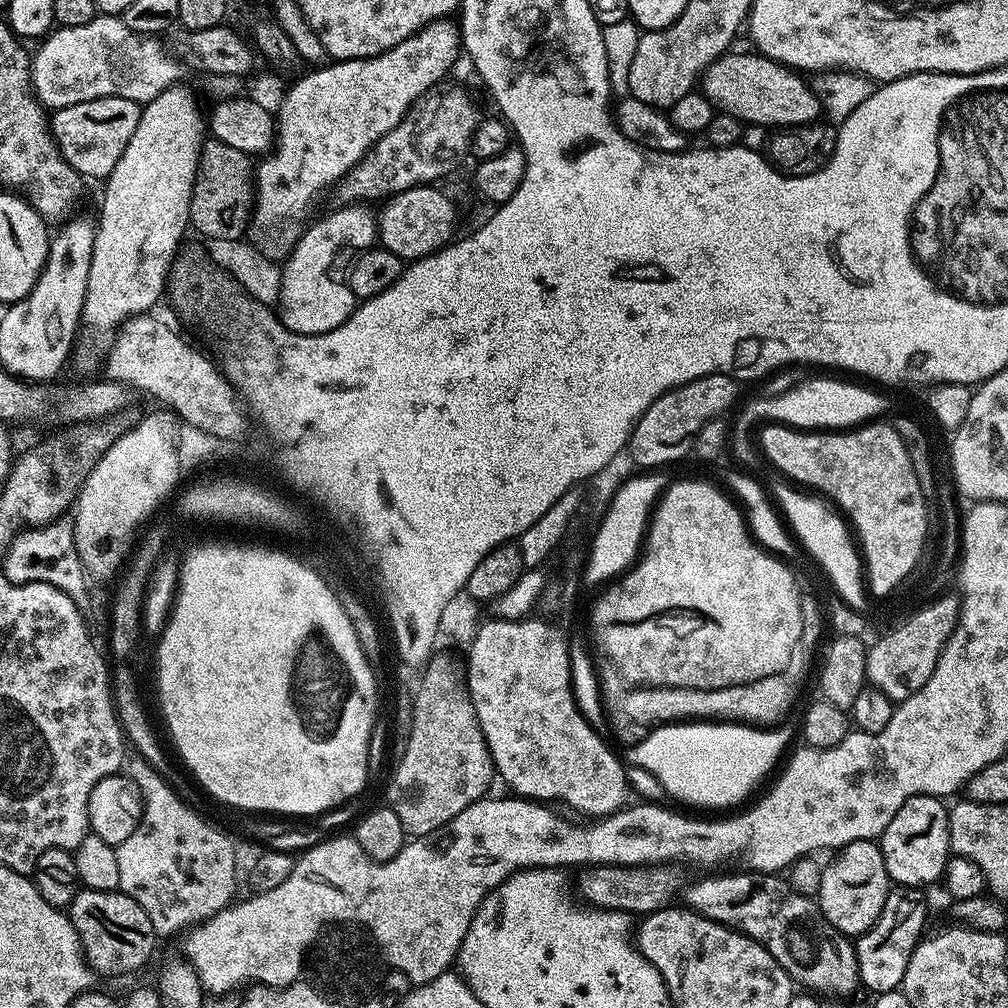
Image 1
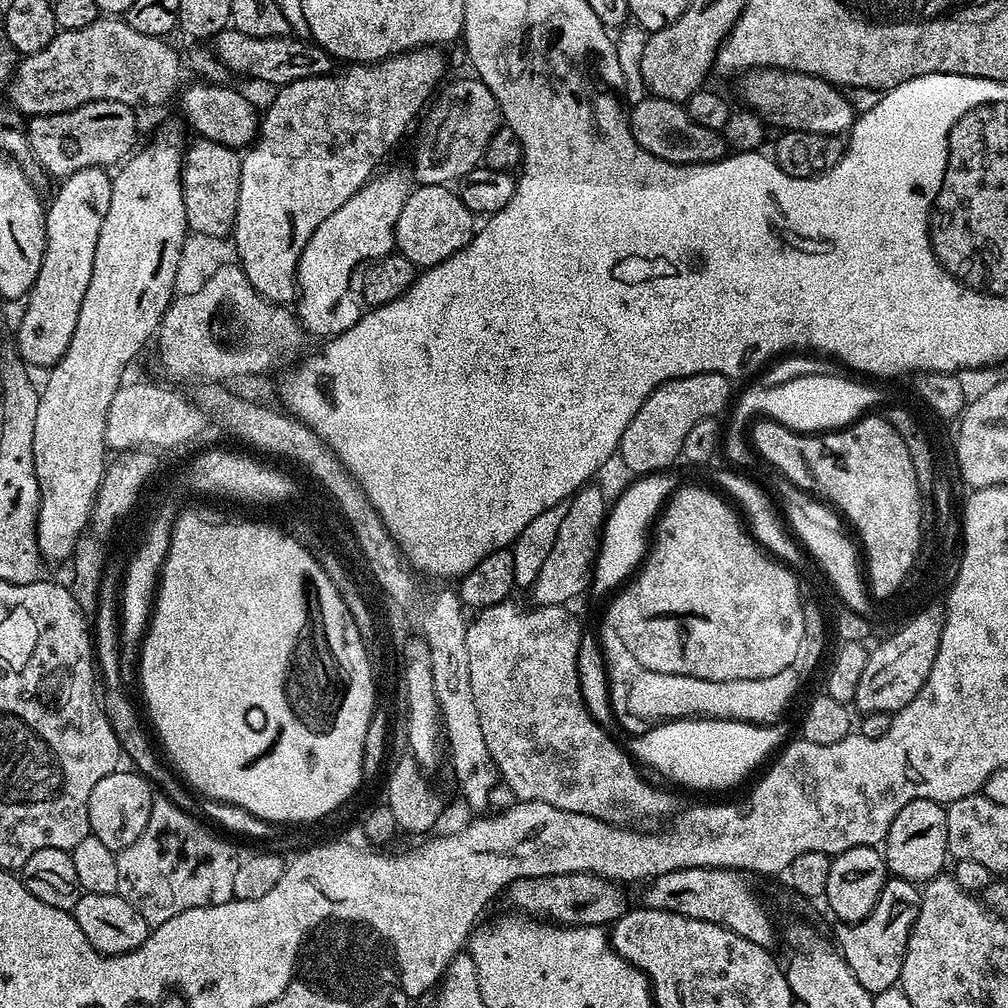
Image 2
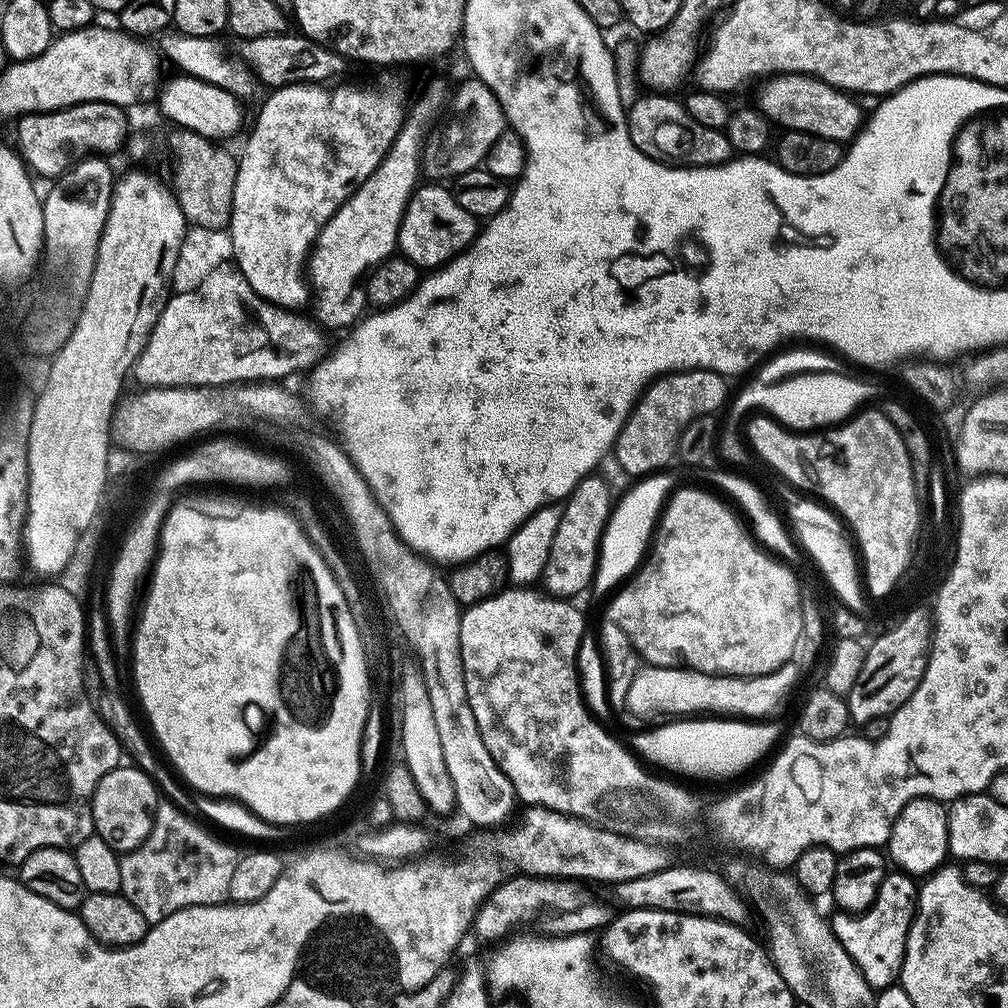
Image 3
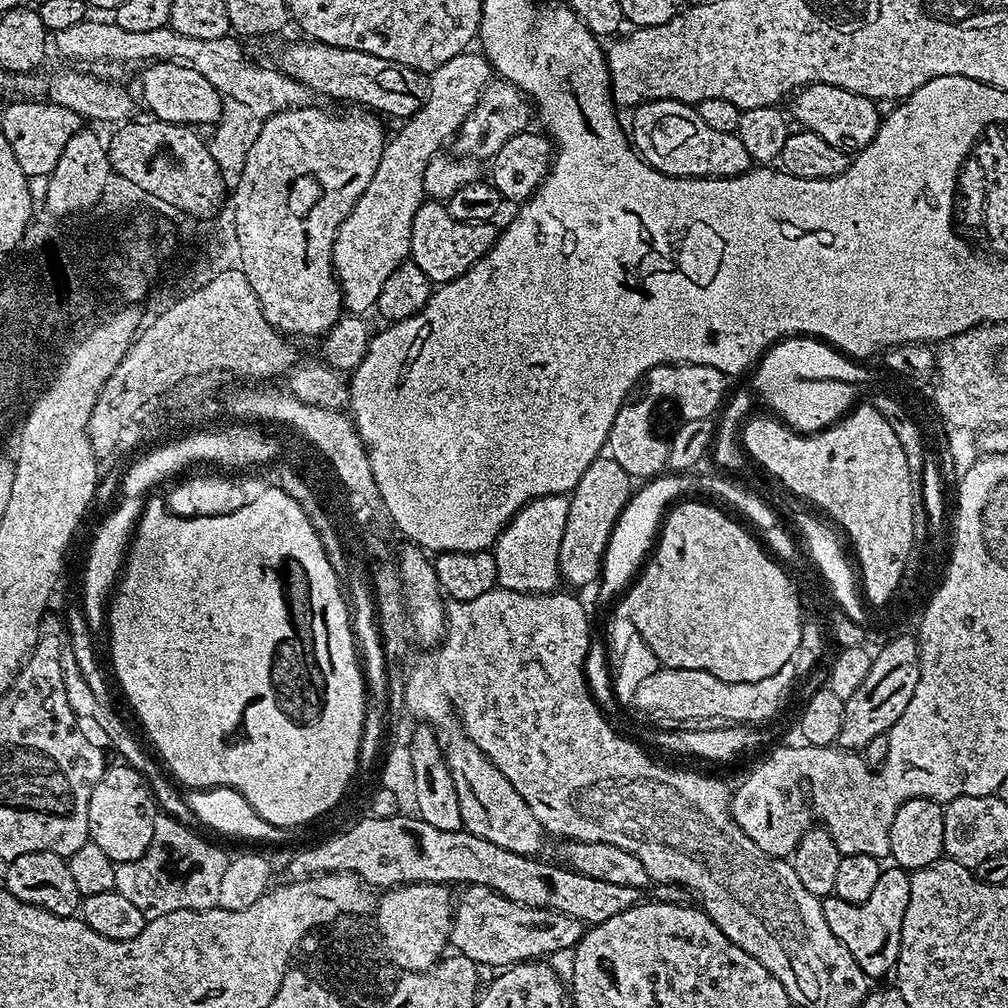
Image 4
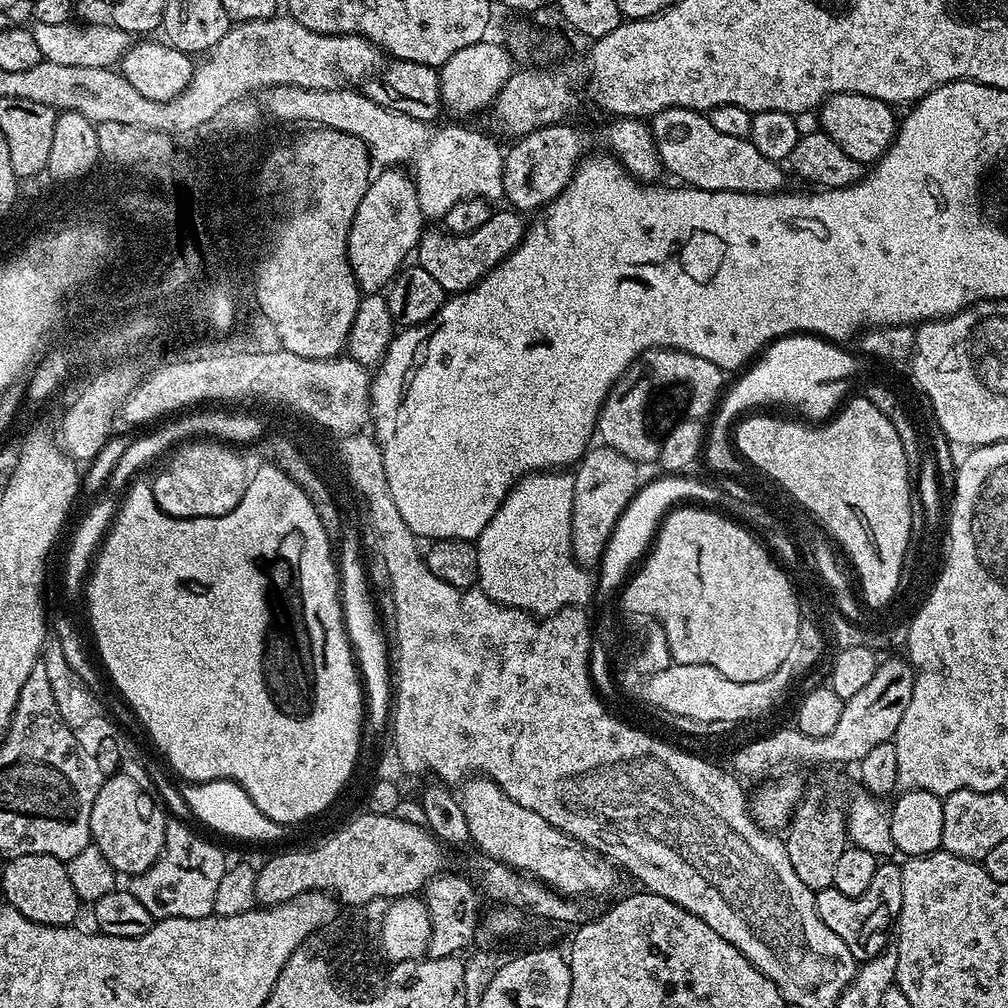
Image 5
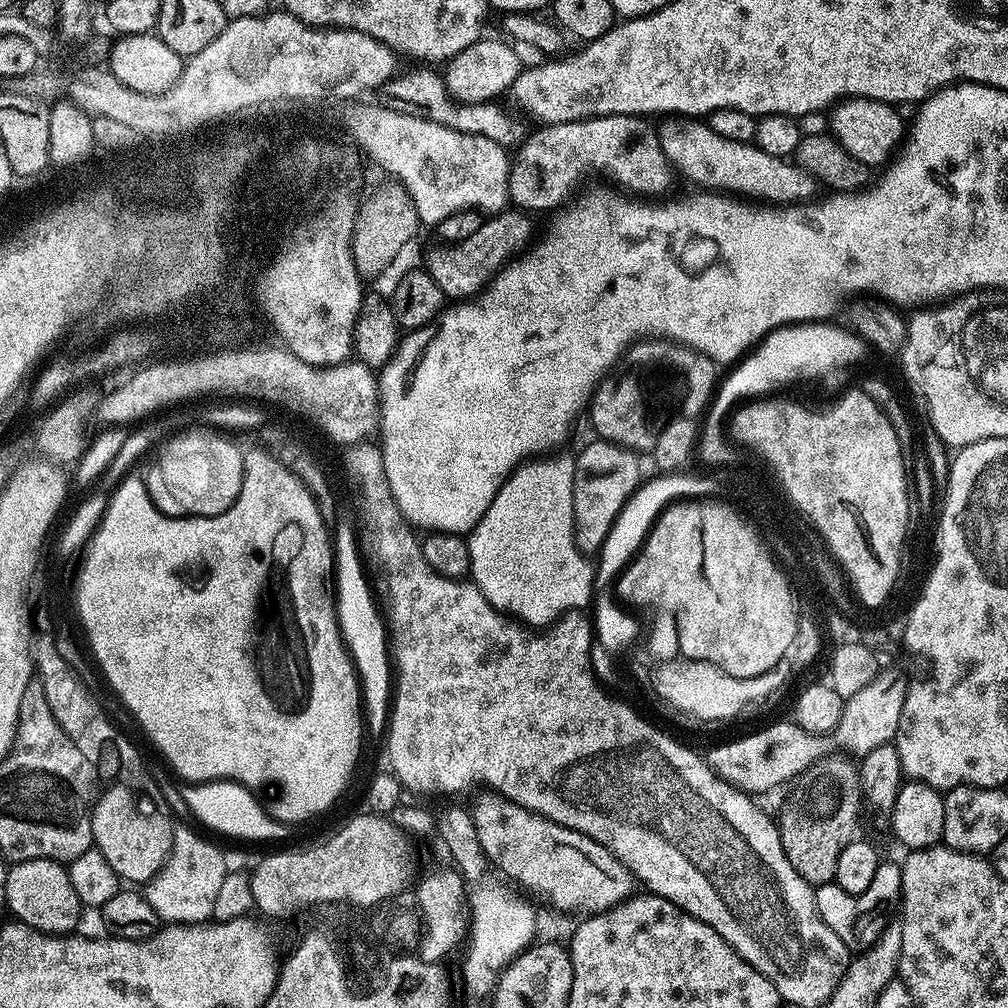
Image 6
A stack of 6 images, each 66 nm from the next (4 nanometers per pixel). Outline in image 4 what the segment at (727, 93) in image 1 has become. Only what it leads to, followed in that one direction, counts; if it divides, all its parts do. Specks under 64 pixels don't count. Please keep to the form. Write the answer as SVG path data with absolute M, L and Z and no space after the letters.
M808 84L805 88L799 89L791 97L792 112L790 108L790 116L793 121L796 120L801 129L805 132L813 132L818 134L818 138L826 138L826 142L830 142L830 146L838 146L842 151L855 154L861 152L866 146L870 146L870 142L878 134L880 129L880 121L882 112L879 112L877 101L866 98L862 94L854 94L850 90L842 90L842 86L830 86L829 84Z

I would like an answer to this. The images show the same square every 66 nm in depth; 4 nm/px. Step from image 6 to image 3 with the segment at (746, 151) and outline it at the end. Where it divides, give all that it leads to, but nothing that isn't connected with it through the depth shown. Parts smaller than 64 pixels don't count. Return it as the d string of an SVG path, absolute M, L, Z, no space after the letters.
M641 94L634 106L626 109L630 138L634 146L642 150L642 154L677 168L709 168L733 159L734 149L727 131L702 126L702 122L690 118L679 99L676 101L671 98L668 94Z

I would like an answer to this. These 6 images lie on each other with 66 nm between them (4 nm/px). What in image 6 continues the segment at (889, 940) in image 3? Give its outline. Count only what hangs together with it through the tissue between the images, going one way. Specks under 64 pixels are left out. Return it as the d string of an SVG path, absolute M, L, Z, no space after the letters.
M882 862L874 873L870 887L867 890L862 890L862 894L846 894L846 890L842 890L842 886L838 886L834 882L819 885L815 889L818 914L822 918L822 922L826 922L826 926L830 926L830 930L834 930L834 934L838 934L838 938L842 938L844 944L867 946L880 935L881 929L888 922L890 918L888 911L891 908L893 911L897 905L900 899L901 886L900 864Z

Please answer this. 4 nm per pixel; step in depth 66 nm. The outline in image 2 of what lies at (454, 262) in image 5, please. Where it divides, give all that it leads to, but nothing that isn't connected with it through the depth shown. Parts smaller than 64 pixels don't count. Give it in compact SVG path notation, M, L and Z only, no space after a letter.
M420 184L409 191L406 202L400 211L400 217L396 223L395 247L398 249L399 255L406 257L410 263L415 264L417 269L433 268L435 264L442 263L472 241L472 237L478 228L476 220L477 217L460 201L459 195L449 185Z

